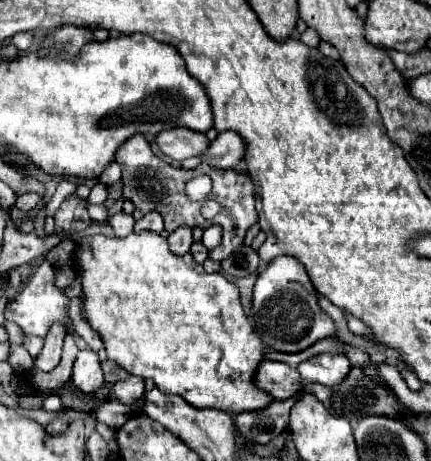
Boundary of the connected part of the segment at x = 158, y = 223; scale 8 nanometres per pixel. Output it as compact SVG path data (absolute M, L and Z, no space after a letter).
M157 211L147 213L145 217L141 217L141 219L135 223L135 233L141 233L141 231L163 233L163 217L161 217Z

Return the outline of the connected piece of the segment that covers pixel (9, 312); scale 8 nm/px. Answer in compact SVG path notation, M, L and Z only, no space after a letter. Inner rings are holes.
M45 259L37 271L31 275L31 279L27 281L27 285L23 287L23 291L7 305L5 309L5 317L13 323L17 323L25 333L29 335L39 335L45 337L49 327L53 323L63 323L65 327L71 325L71 317L69 317L69 295L79 295L83 297L83 289L81 289L81 277L77 275L75 281L67 287L67 289L57 289L55 287L55 275L53 275L53 263L49 259Z

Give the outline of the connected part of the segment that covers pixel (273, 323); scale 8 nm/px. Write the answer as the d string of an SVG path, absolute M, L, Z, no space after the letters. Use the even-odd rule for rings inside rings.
M275 257L257 275L253 287L253 321L265 347L281 353L297 353L319 339L333 337L335 325L317 305L315 289L303 269L293 257Z

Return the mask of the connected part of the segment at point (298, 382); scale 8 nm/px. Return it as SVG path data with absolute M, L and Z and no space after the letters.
M267 359L259 365L259 371L255 375L255 385L271 393L277 401L283 401L293 397L303 387L303 379L297 373L297 369L289 367L287 363Z

